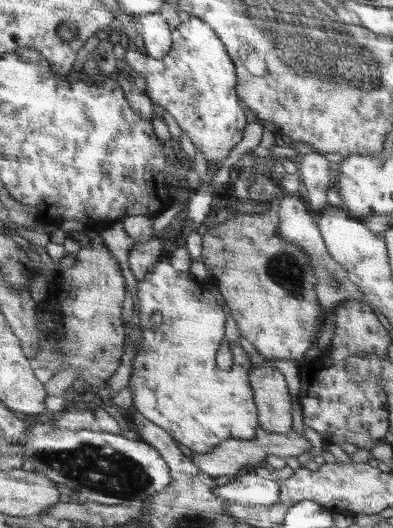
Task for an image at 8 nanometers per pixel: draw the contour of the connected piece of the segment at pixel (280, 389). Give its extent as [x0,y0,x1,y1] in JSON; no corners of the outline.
[249,359,291,434]

